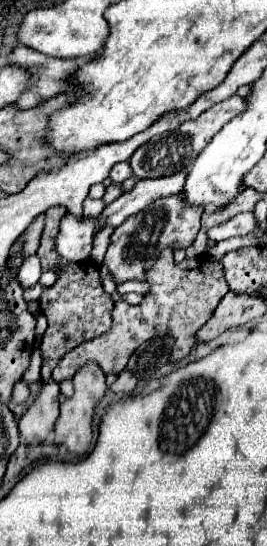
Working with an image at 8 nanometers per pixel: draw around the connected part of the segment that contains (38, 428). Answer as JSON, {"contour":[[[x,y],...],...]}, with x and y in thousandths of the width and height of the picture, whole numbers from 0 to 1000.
{"contour":[[[187,694],[180,701],[165,701],[127,742],[75,764],[67,771],[75,804],[97,815],[165,811],[180,797],[202,789],[202,775],[217,767],[217,723],[225,723],[225,712]]]}

